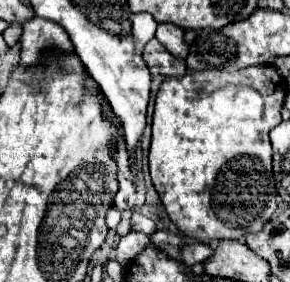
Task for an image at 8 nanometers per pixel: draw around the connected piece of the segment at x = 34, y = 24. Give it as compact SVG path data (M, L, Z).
M30 18L26 22L22 22L22 32L20 43L22 46L22 58L20 62L26 66L38 64L40 62L40 54L46 50L62 50L62 52L72 52L70 46L70 38L66 36L66 32L62 32L62 28L58 28L58 24L44 20L44 18Z

